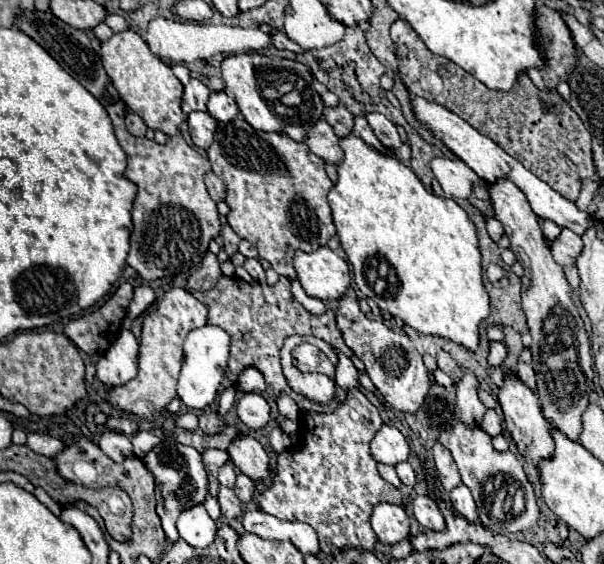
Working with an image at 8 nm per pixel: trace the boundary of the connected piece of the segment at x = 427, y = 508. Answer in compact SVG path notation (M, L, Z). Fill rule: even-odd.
M419 495L413 501L413 511L415 511L415 519L431 529L431 531L443 531L445 529L445 521L443 515L439 511L439 507L435 505L435 501L429 495Z

